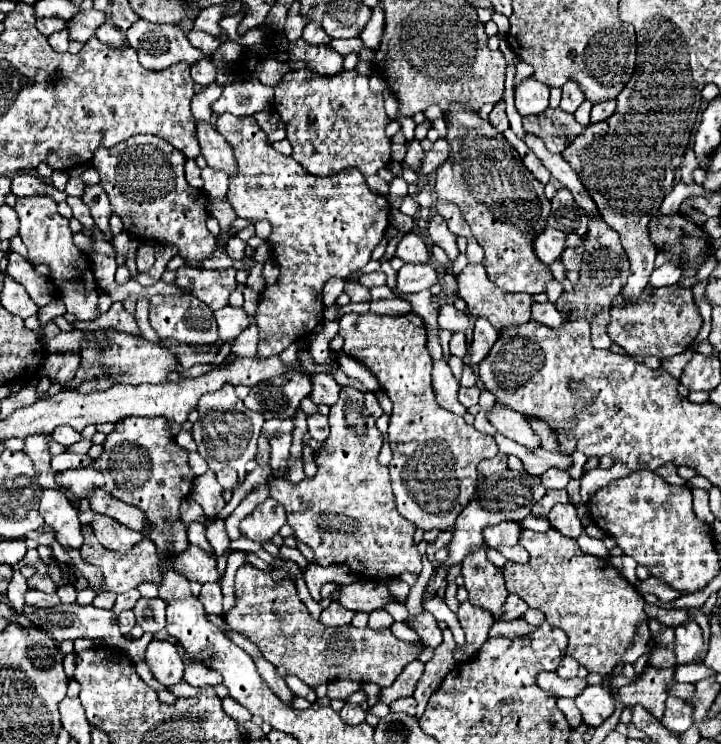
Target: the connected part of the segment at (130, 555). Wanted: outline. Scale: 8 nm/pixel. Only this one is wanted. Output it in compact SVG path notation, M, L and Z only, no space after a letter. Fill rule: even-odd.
M85 526L87 532L85 532L85 544L83 544L83 558L87 564L95 564L101 568L101 576L103 576L103 586L101 590L103 592L115 592L115 594L121 594L121 592L127 592L131 588L137 588L141 582L153 582L153 584L161 584L161 560L157 556L157 548L155 544L151 544L149 538L143 538L137 546L133 546L133 550L129 550L127 554L119 554L119 552L113 552L113 550L107 550L103 548L97 538L93 536L91 532L91 526Z

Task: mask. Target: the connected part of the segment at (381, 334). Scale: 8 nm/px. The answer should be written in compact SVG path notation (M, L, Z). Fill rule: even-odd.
M345 314L339 324L339 334L345 340L343 352L365 364L393 402L389 424L393 460L389 470L399 514L421 530L453 530L461 508L469 504L479 484L477 464L497 454L493 436L477 432L461 416L437 404L431 388L433 360L425 346L427 330L417 314Z

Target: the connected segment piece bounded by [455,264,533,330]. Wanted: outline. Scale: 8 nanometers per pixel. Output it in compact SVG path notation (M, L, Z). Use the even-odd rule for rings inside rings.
M467 264L455 278L457 278L457 294L459 294L459 298L463 298L467 302L467 310L475 318L487 318L497 330L503 330L511 324L521 324L521 322L531 320L533 298L529 294L511 294L511 292L505 292L505 290L497 288L495 284L491 284L483 264Z

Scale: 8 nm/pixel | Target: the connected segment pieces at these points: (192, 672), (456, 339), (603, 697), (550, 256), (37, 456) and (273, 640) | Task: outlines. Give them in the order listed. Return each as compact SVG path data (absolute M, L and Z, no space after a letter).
M185 662L185 674L183 674L183 680L191 686L205 686L205 684L221 684L221 674L217 674L215 670L203 666L203 664L195 664L195 662Z
M453 332L449 346L451 346L451 354L453 354L453 356L463 358L463 356L467 354L467 340L465 340L465 334L463 334L463 332Z
M587 686L583 694L575 698L575 704L581 710L583 722L593 728L601 726L615 710L613 696L603 686Z
M543 228L537 238L533 240L533 250L537 254L537 258L543 262L543 264L551 264L553 260L557 260L563 250L565 250L565 232L561 230L555 230L555 228Z
M27 436L27 444L23 446L23 452L31 458L33 466L35 466L35 476L39 480L39 486L45 490L45 488L53 488L53 490L59 490L63 492L69 502L79 508L79 500L77 496L73 496L73 492L65 492L65 488L61 488L57 482L55 482L55 472L51 470L51 454L49 454L49 438L45 436Z
M243 564L235 574L235 606L225 614L225 620L233 630L255 642L273 666L283 666L289 674L299 676L309 686L327 684L339 676L391 686L409 662L419 660L423 650L421 640L413 644L397 640L389 628L371 630L355 628L351 624L329 628L311 618L291 580L275 582L269 572L251 564Z

